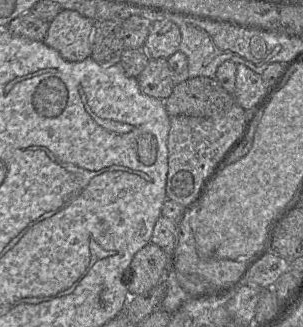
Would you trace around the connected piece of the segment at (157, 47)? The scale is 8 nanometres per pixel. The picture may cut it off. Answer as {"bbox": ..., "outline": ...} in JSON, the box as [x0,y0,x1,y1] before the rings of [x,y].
{"bbox":[144,20,181,59],"outline":[[[169,20],[151,23],[149,34],[144,43],[144,50],[150,59],[168,59],[179,51],[181,35],[176,24]]]}

